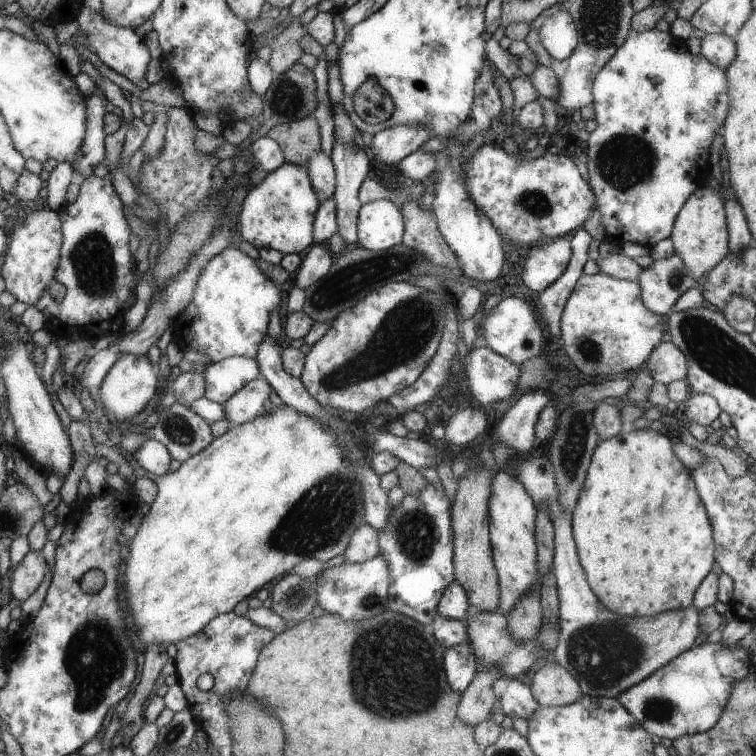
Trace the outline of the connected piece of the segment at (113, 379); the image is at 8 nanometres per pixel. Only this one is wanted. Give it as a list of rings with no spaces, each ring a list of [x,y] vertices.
[[[127,354],[121,356],[111,366],[111,369],[105,374],[103,381],[99,388],[99,403],[98,409],[104,407],[105,412],[113,415],[115,420],[121,425],[125,426],[129,420],[144,410],[144,407],[148,404],[148,401],[156,394],[157,378],[156,378],[156,366],[149,363],[148,358],[145,355],[133,355]]]

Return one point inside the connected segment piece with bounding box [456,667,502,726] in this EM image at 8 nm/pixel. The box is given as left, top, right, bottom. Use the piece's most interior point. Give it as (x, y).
(476, 701)

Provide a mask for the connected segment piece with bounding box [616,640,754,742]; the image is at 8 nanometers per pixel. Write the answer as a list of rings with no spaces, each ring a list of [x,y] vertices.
[[[703,640],[692,650],[673,658],[668,665],[661,666],[644,681],[619,694],[616,700],[648,734],[659,739],[673,742],[685,735],[704,732],[716,725],[732,686],[748,674],[754,655],[749,656],[745,651],[731,652],[724,650],[720,642],[711,644]]]

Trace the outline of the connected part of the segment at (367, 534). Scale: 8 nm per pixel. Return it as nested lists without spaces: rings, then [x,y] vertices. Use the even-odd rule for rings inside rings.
[[[362,523],[348,539],[345,549],[340,554],[347,563],[361,563],[378,555],[376,531]]]

